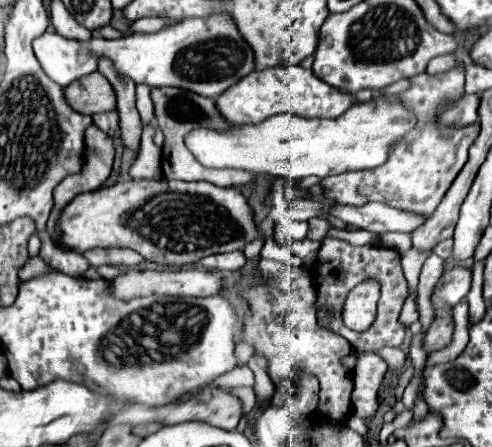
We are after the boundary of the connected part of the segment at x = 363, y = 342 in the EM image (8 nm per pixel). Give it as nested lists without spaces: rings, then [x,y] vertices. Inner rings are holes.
[[[324,238],[322,246],[318,250],[318,260],[312,268],[312,282],[316,288],[314,308],[316,311],[325,308],[333,310],[329,322],[330,329],[334,330],[336,334],[344,336],[356,350],[378,352],[384,346],[396,346],[396,348],[402,346],[404,336],[406,336],[406,326],[400,322],[400,310],[402,310],[402,304],[408,296],[408,282],[402,272],[398,250],[386,248],[386,246],[352,246],[344,240]],[[368,278],[374,278],[380,284],[378,314],[368,330],[354,332],[342,324],[342,317],[338,311],[341,311],[344,296],[348,294],[348,290],[352,290],[356,284],[360,284]]]

